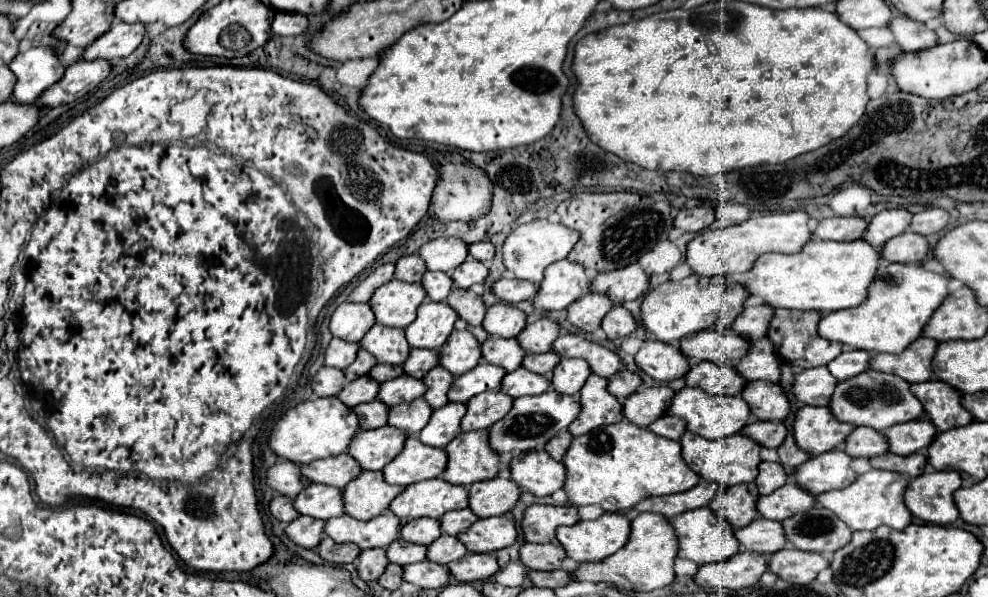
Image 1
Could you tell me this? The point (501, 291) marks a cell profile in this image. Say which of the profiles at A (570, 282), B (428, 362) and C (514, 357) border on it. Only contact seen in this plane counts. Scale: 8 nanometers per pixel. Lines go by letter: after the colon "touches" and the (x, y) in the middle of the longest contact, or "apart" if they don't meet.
A: touches (536, 291)
B: apart
C: apart

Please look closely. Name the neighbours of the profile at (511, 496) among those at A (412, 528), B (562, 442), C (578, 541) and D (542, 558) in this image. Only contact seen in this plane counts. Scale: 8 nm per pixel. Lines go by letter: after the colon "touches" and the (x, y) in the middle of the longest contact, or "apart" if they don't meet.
A: apart
B: apart
C: apart
D: apart

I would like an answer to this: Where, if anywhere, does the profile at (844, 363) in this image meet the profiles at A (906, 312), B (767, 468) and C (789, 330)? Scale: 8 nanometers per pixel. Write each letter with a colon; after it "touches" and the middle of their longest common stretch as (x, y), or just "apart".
A: touches (860, 349)
B: apart
C: touches (836, 356)

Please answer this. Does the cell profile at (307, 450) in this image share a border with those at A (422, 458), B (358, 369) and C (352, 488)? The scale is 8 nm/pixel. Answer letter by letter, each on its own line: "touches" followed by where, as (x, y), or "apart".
A: apart
B: apart
C: apart

